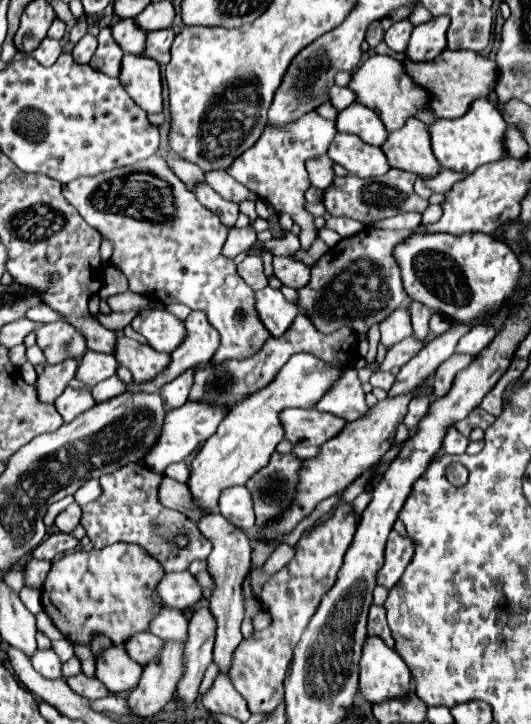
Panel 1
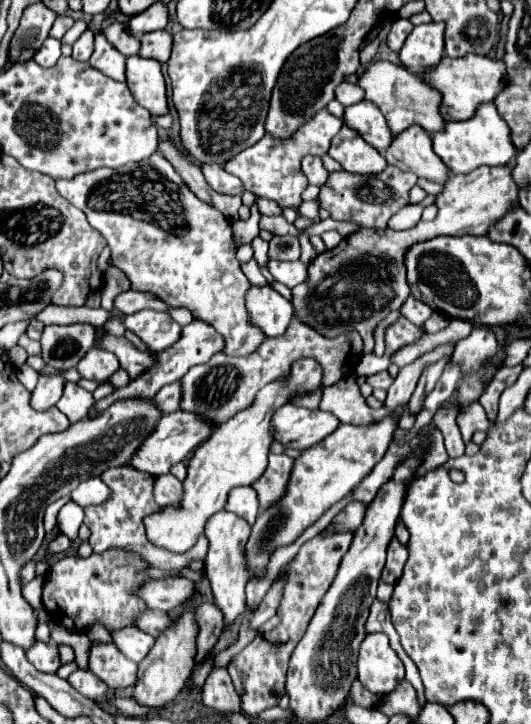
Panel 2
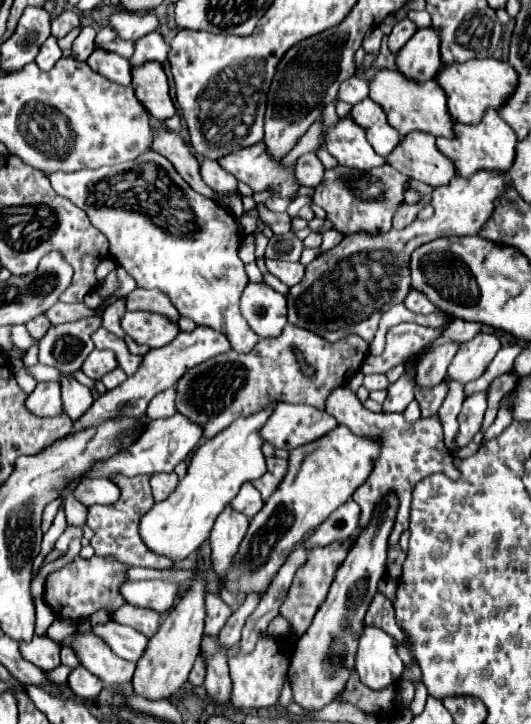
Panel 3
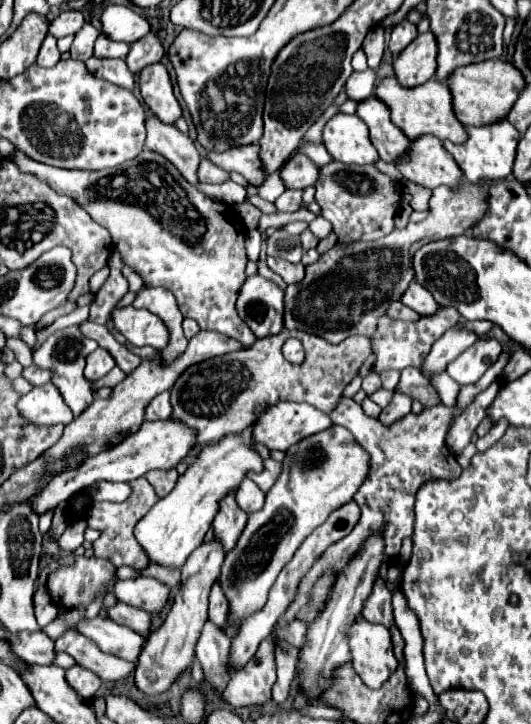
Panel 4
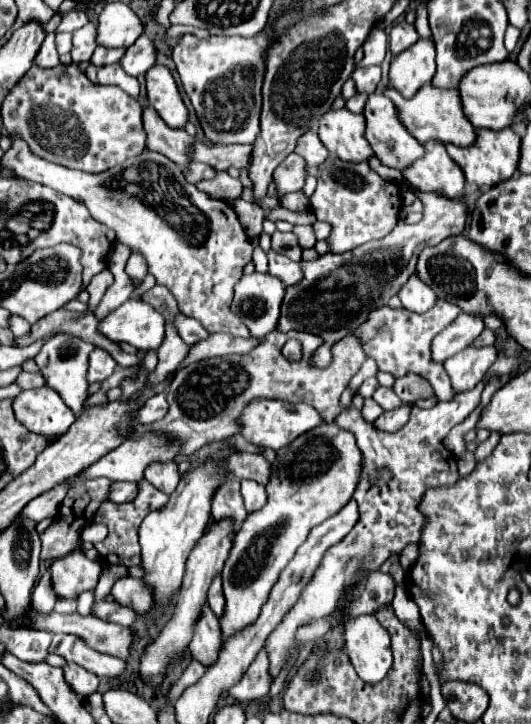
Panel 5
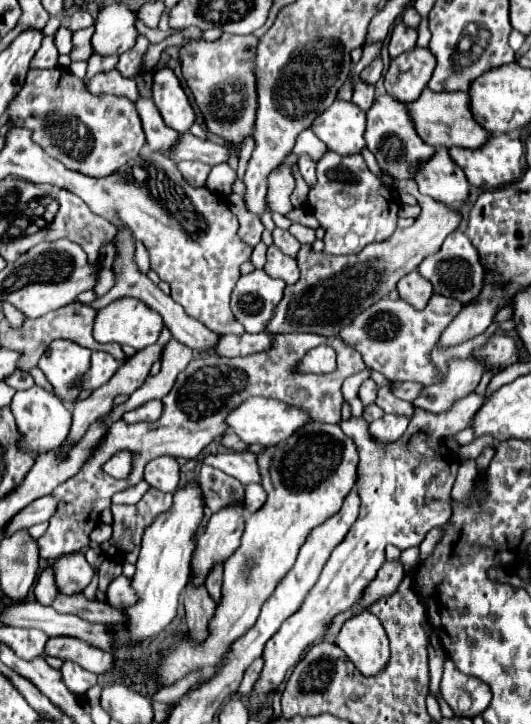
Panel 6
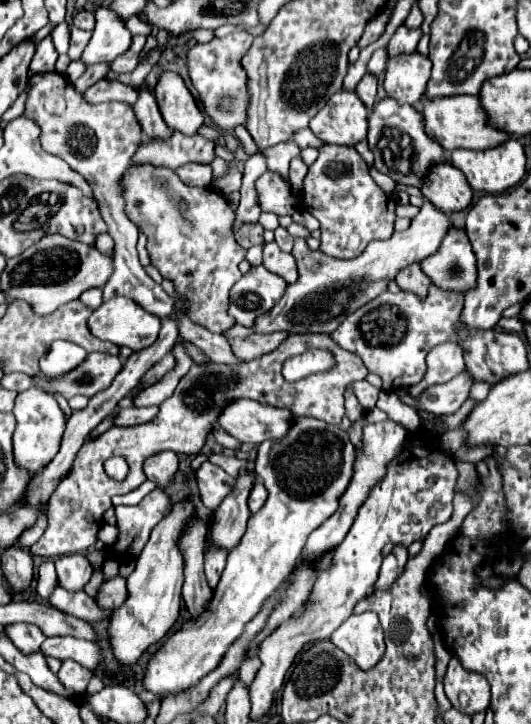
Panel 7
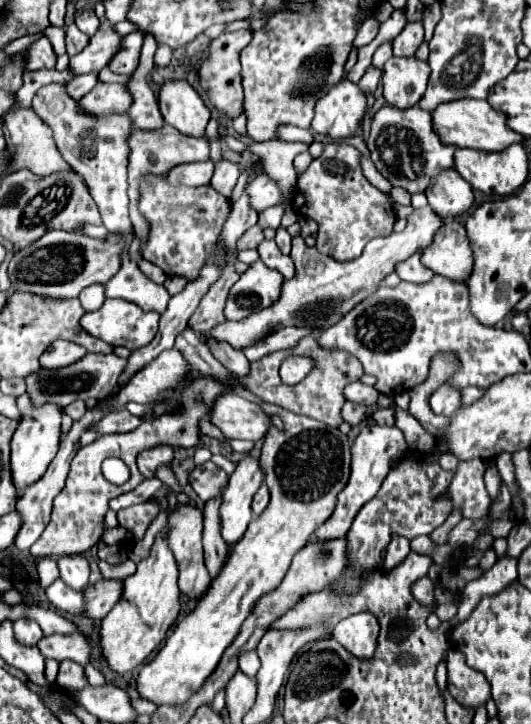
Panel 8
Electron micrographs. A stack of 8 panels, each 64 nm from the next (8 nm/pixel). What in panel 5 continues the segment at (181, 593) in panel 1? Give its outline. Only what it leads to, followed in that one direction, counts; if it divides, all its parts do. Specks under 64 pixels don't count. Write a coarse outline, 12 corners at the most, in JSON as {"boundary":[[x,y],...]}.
{"boundary":[[140,578],[114,582],[114,602],[136,612],[148,612],[152,592]]}

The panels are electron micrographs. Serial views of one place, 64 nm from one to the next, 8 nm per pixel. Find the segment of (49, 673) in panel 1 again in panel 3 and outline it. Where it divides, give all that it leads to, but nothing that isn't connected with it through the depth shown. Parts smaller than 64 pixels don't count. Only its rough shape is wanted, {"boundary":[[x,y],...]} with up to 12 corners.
{"boundary":[[48,636],[22,640],[20,654],[46,672],[60,666],[60,646]]}

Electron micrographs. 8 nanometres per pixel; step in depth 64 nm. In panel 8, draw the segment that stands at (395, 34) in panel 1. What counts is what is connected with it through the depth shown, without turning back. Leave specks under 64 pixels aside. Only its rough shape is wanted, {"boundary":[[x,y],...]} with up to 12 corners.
{"boundary":[[422,22],[394,38],[394,56],[414,56],[424,42]]}

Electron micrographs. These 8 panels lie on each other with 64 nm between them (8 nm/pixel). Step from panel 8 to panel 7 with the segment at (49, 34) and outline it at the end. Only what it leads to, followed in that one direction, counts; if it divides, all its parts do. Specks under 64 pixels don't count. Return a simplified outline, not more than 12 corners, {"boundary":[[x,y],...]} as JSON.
{"boundary":[[68,24],[54,26],[50,36],[58,54],[68,50]]}

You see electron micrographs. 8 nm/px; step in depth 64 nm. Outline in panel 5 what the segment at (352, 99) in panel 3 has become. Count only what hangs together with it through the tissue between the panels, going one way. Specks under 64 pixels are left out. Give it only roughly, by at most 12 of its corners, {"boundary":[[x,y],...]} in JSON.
{"boundary":[[380,66],[354,70],[358,92],[372,94]]}

